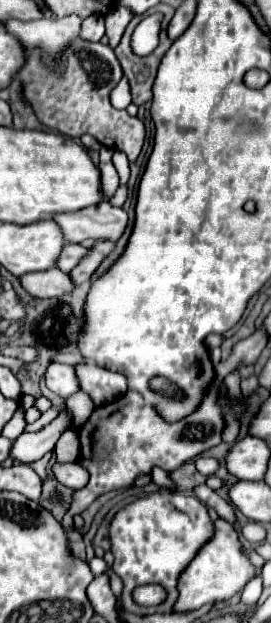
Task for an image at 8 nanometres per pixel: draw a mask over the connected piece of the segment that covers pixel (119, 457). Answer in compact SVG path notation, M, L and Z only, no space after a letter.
M216 378L214 384L210 386L200 408L176 424L164 422L154 412L154 408L148 406L146 402L142 402L142 396L134 394L134 392L126 392L122 398L96 408L94 414L90 416L90 420L82 426L82 430L78 434L80 450L84 450L82 444L86 444L84 438L88 438L88 436L92 438L90 458L88 460L80 458L82 466L86 466L86 470L90 472L90 482L86 488L82 488L74 494L72 504L70 504L70 514L80 514L96 496L100 496L104 492L132 486L136 476L150 474L154 466L160 466L166 472L174 472L190 458L216 446L222 440L220 432L224 428L222 410L216 404L218 382L220 382L220 378Z

